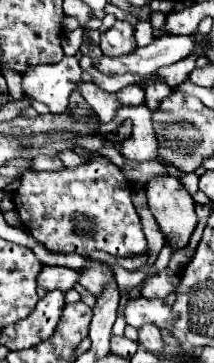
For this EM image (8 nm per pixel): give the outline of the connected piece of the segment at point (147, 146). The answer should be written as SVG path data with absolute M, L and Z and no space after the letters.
M132 106L132 108L122 108L116 120L132 120L134 130L128 140L122 142L120 154L128 160L144 162L144 160L160 160L158 148L160 142L154 134L154 124L152 124L152 112L146 106Z

